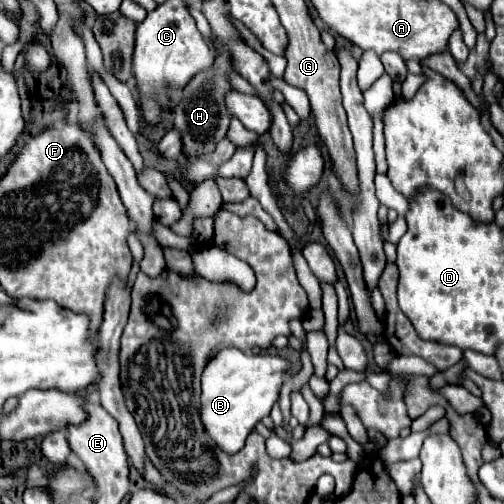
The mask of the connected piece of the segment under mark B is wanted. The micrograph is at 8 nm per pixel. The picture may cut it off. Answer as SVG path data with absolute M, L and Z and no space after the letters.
M224 348L206 364L202 374L200 422L222 452L236 454L254 426L270 414L288 368L290 362L280 356L246 354L238 348Z

